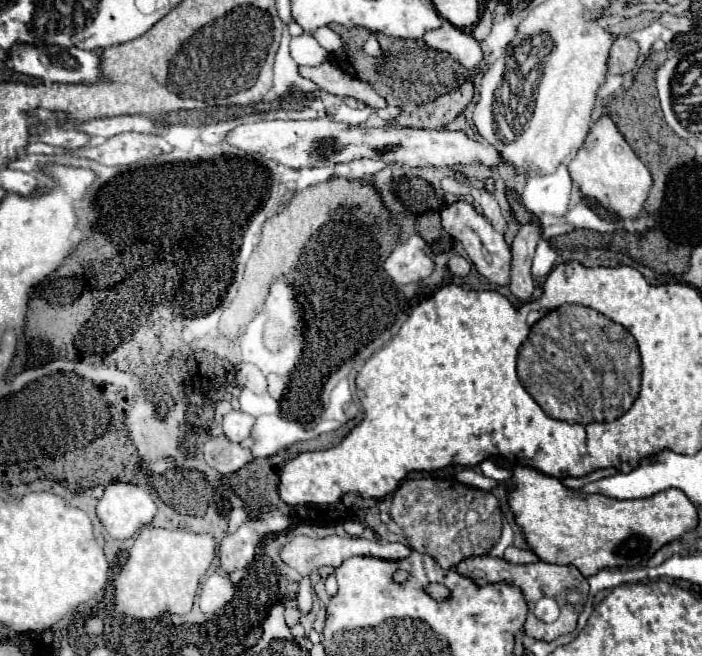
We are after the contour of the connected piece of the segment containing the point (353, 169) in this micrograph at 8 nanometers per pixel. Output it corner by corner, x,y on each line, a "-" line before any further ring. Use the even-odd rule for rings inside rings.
359,159
359,161
347,163
347,165
335,165
331,177
349,179
349,181
365,181
365,179
373,177
375,173
379,173
383,167
387,167
387,163
373,161
373,159

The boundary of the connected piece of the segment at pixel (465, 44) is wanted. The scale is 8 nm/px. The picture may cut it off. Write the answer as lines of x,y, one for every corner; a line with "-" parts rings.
445,25
433,31
427,31
421,41
425,41
429,47
437,51
449,53
455,61
459,61
465,69
473,71
481,61
483,61
483,51
481,45
473,39
473,35
463,33
461,29
453,25

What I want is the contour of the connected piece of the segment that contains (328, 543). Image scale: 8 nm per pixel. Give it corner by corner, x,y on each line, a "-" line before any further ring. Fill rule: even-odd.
299,535
299,537
291,539
289,545
285,545
281,549
281,559
287,565
295,567
301,575
307,573
307,569
309,569
309,575
311,575
319,567
337,569
345,559
357,557
357,555
399,561
399,559
405,559
409,553
411,553
411,549
407,545
403,545
403,543
383,543
383,541
369,541
369,539
361,539
361,537
337,537
337,535
329,535
329,537
323,537
323,539
311,539
311,537

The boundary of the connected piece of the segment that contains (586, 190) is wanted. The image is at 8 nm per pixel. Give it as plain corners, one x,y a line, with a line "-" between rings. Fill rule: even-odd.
601,115
601,119
593,125
583,147
569,163
569,173
585,197
597,199
601,207
621,219
637,219
643,213
643,203
653,185
649,169
641,163
641,159
637,159
637,155
633,155
633,149
625,143
609,115

